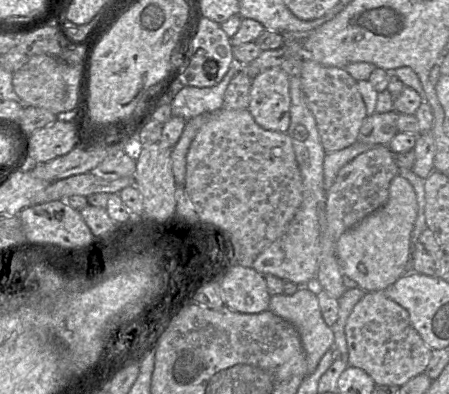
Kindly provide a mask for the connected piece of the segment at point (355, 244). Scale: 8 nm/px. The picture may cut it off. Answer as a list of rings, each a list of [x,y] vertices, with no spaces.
[[[396,175],[389,187],[389,196],[386,203],[365,217],[357,225],[347,230],[336,242],[336,256],[343,275],[354,280],[358,287],[366,292],[384,291],[394,284],[405,273],[417,273],[413,269],[411,253],[411,236],[418,213],[416,193],[411,183]]]

